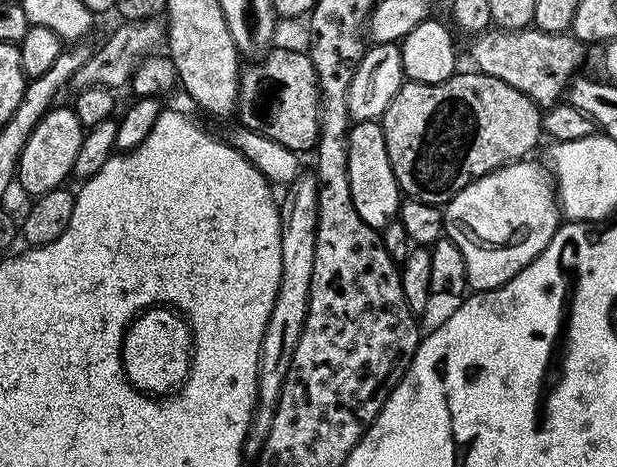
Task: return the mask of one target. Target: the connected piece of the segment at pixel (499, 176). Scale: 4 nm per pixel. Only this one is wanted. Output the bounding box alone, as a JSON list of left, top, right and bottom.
[444,160,559,291]

